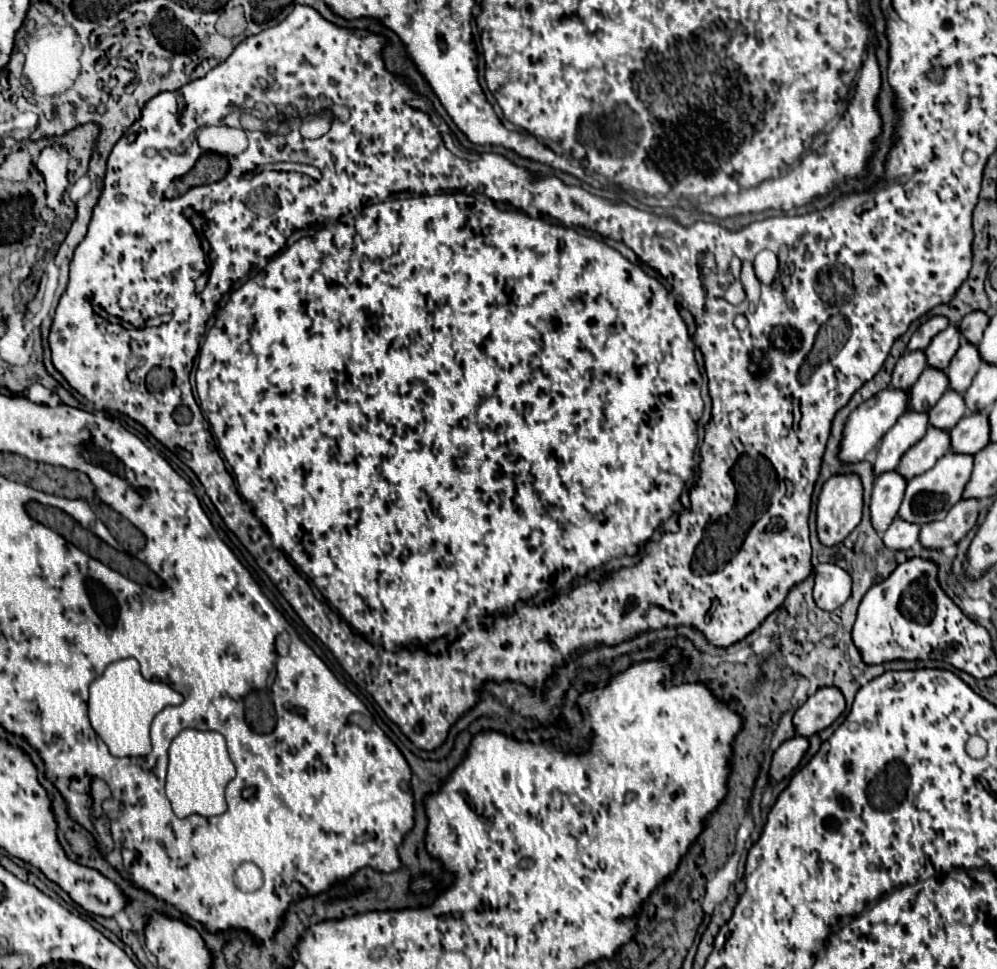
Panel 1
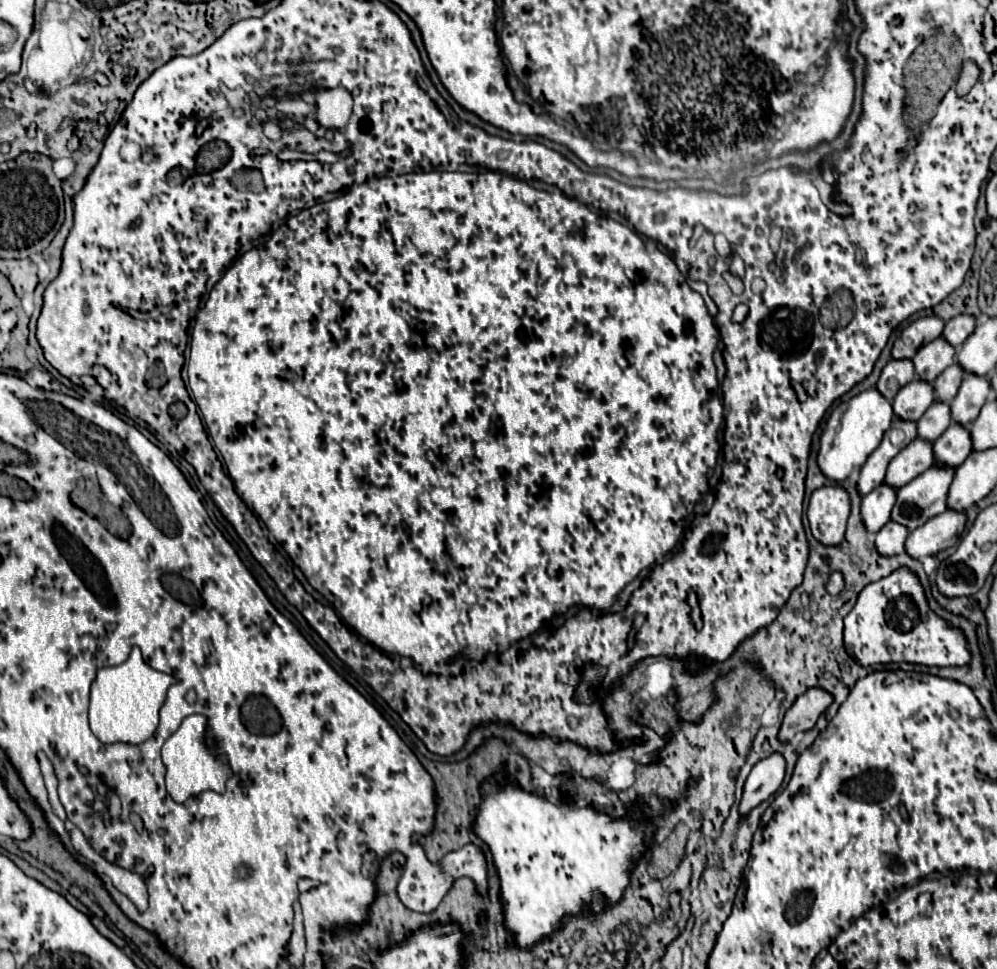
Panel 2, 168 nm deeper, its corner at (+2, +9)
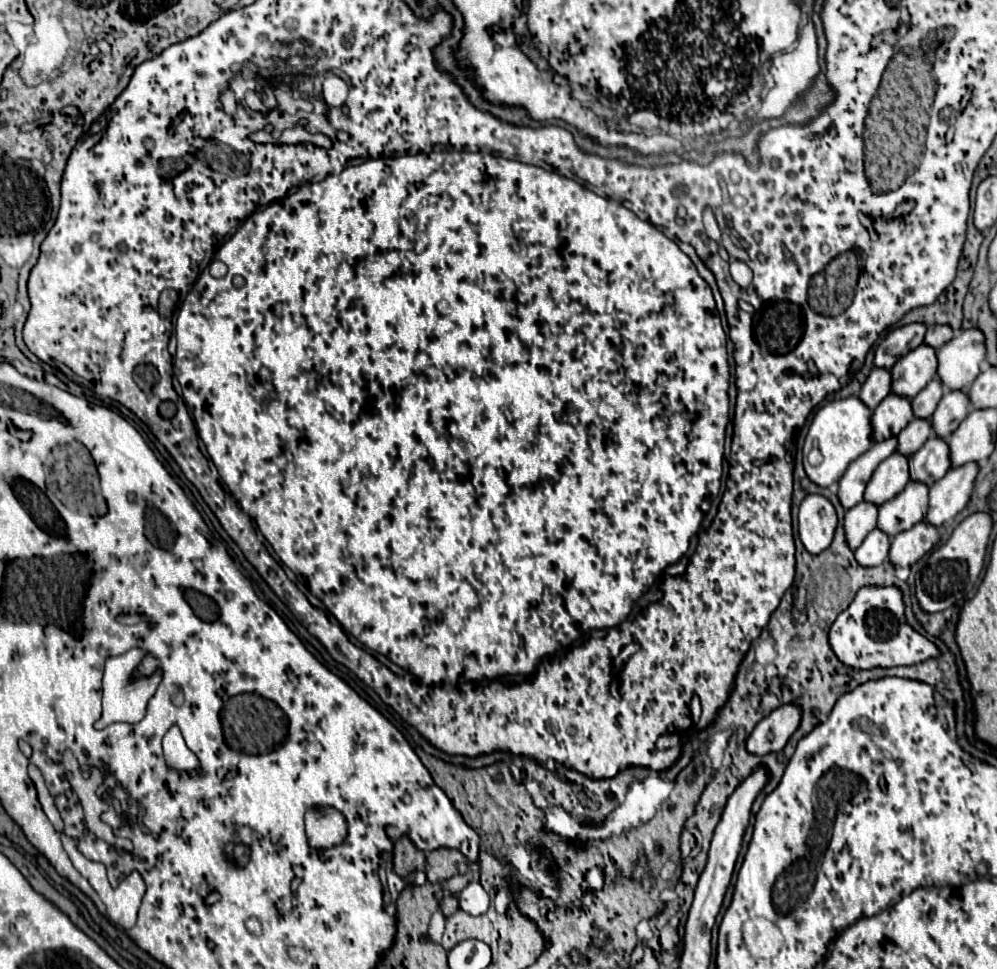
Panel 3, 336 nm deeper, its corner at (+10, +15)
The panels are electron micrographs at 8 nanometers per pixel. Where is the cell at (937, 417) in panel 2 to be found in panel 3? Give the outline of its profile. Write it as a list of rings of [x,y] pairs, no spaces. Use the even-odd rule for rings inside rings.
[[[916,417],[900,431],[900,435],[898,435],[898,451],[902,455],[912,455],[924,445],[924,441],[928,437],[932,437],[930,421],[922,419],[922,417]]]

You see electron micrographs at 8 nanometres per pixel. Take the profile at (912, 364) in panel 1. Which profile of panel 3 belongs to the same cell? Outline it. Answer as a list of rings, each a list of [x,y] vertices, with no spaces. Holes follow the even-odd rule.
[[[874,367],[872,373],[868,375],[866,383],[862,385],[860,391],[860,399],[868,405],[868,407],[876,407],[884,397],[888,397],[892,391],[892,373],[890,369],[884,367]]]

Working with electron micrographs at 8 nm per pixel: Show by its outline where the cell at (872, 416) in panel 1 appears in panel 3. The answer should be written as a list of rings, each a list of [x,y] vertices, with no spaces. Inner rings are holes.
[[[846,397],[846,399],[830,401],[816,411],[810,423],[810,431],[804,443],[804,469],[816,485],[830,487],[834,481],[838,481],[844,475],[846,467],[856,457],[868,451],[870,445],[872,445],[872,409],[860,397]],[[812,449],[818,449],[822,453],[820,465],[810,465],[808,453]]]

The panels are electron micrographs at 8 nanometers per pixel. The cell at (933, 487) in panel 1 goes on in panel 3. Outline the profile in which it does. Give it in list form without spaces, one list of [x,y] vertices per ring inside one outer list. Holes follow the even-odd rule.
[[[910,481],[904,491],[880,505],[878,527],[894,537],[896,533],[910,529],[918,521],[924,521],[928,513],[928,489],[930,487],[922,481]]]

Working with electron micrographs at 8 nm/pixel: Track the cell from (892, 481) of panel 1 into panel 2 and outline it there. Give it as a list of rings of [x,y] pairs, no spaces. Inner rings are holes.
[[[880,485],[862,499],[860,517],[870,535],[878,533],[890,521],[890,511],[894,503],[896,503],[896,491],[888,485]]]

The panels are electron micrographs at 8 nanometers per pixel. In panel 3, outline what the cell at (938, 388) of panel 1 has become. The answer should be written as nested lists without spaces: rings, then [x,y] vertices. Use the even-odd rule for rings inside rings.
[[[890,393],[872,413],[874,439],[880,441],[900,433],[900,429],[904,429],[904,425],[908,425],[908,421],[912,419],[914,419],[914,413],[912,413],[910,399],[904,395]]]

